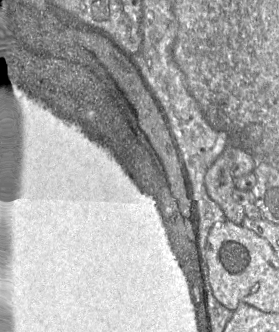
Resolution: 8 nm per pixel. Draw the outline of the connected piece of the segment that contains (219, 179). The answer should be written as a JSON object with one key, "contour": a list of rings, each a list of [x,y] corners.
{"contour":[[[230,142],[211,165],[205,175],[206,190],[223,210],[226,220],[241,224],[245,218],[242,205],[234,198],[235,178],[232,175],[232,153],[234,142]]]}

